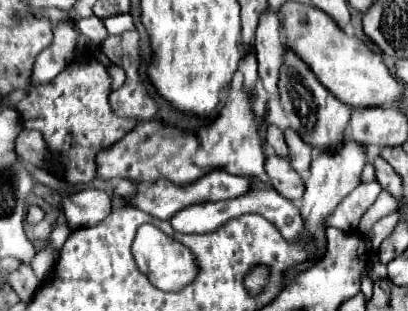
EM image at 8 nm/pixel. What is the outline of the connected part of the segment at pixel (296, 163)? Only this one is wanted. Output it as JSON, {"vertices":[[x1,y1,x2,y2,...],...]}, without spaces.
{"vertices":[[285,129,285,141,289,145,289,161,291,161,291,167,301,177,305,177,307,171,309,171,309,165,311,165,313,149,307,143,303,143,301,137,293,129]]}

